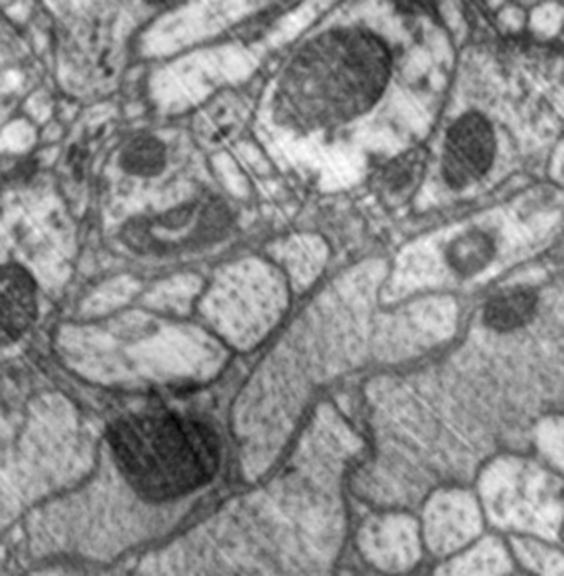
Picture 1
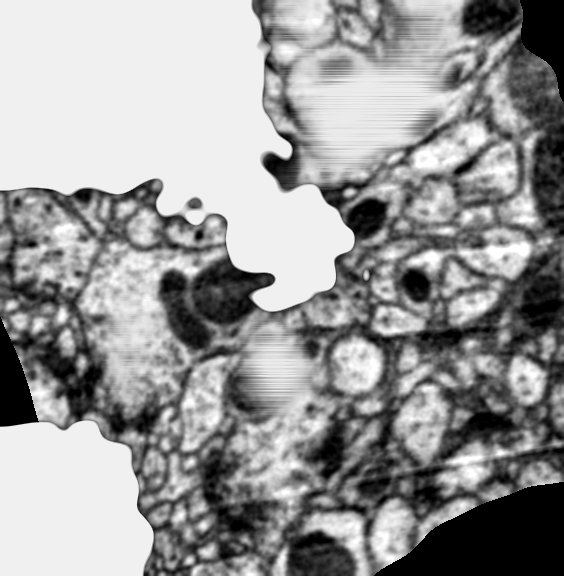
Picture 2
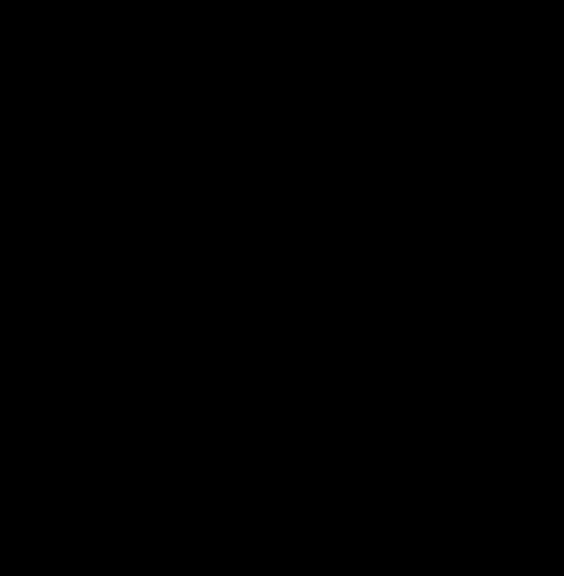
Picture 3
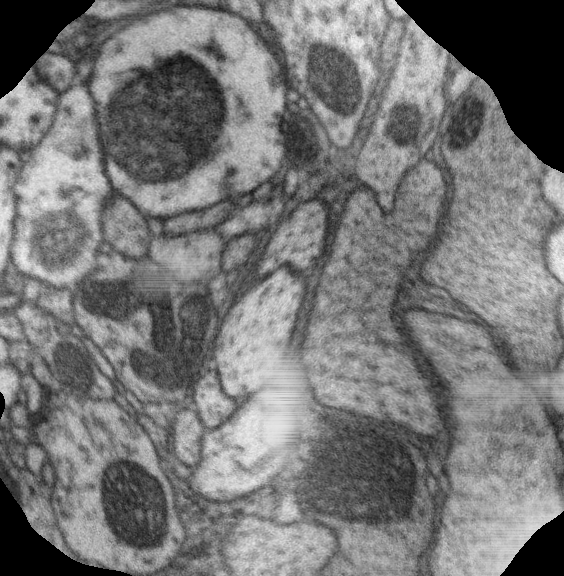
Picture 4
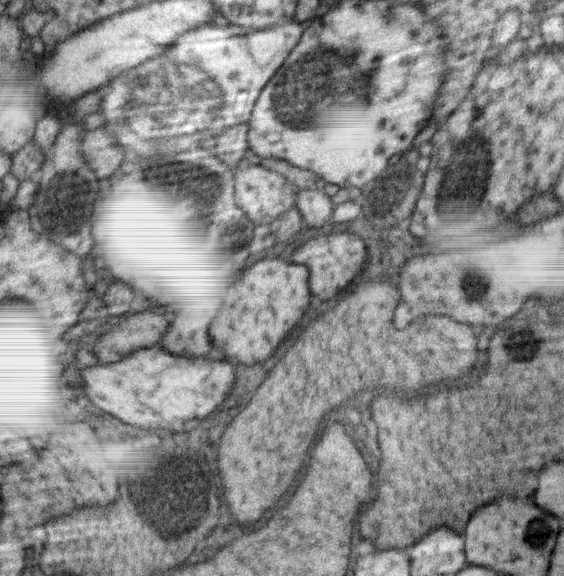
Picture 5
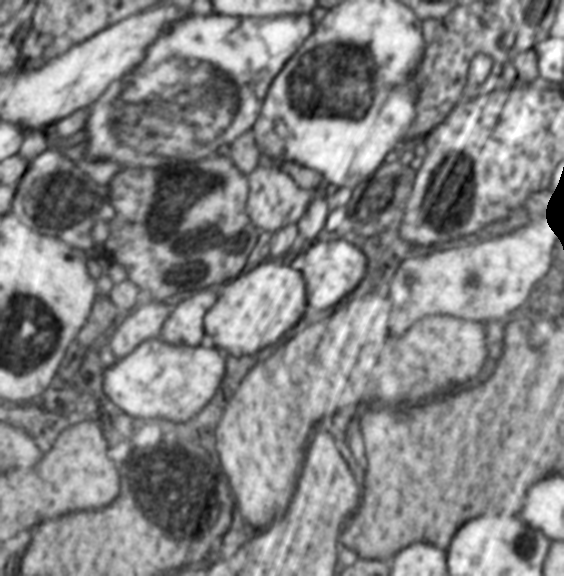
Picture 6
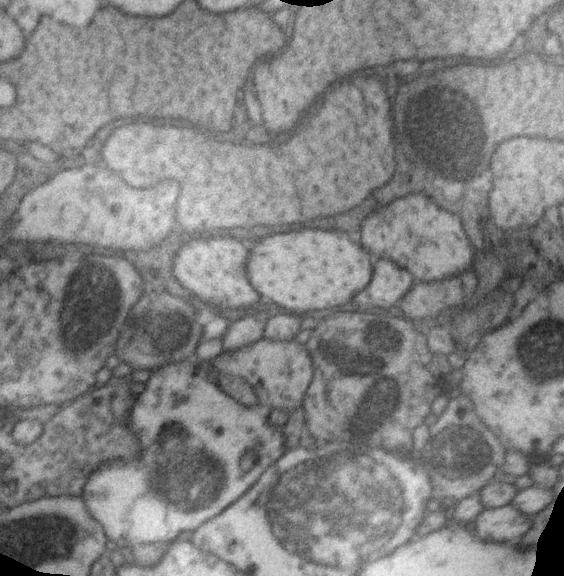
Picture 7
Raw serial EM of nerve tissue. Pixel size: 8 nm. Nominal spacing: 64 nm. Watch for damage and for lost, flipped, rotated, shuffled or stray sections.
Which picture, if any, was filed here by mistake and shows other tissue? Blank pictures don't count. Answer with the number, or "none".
2

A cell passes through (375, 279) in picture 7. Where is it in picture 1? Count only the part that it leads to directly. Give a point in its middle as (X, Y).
(174, 296)

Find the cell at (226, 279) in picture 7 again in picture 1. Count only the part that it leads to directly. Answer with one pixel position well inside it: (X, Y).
(303, 258)

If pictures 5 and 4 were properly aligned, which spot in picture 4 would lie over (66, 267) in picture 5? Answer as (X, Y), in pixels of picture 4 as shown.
(115, 418)

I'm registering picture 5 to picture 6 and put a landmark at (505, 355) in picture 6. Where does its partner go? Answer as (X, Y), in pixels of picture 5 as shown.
(499, 366)

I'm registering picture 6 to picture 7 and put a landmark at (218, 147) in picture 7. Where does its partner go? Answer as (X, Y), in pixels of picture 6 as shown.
(366, 402)

